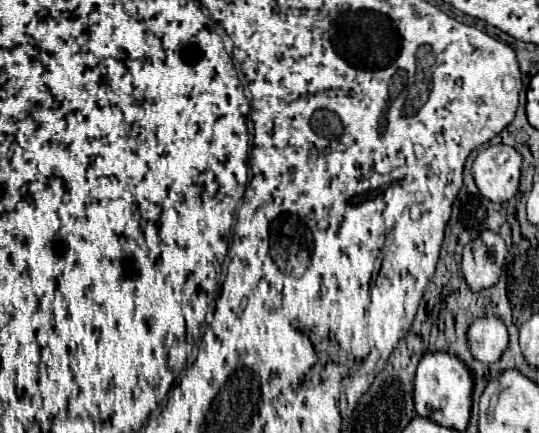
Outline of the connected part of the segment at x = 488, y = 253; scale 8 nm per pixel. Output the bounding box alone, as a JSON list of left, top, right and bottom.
[462,231,506,291]

